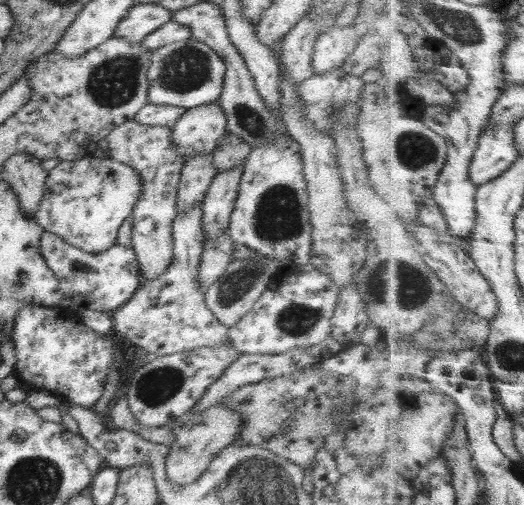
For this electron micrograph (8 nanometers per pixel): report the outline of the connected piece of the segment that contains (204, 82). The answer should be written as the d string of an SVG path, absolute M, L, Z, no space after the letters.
M188 37L153 49L147 79L147 99L150 104L190 109L218 100L224 86L225 64L207 44Z

